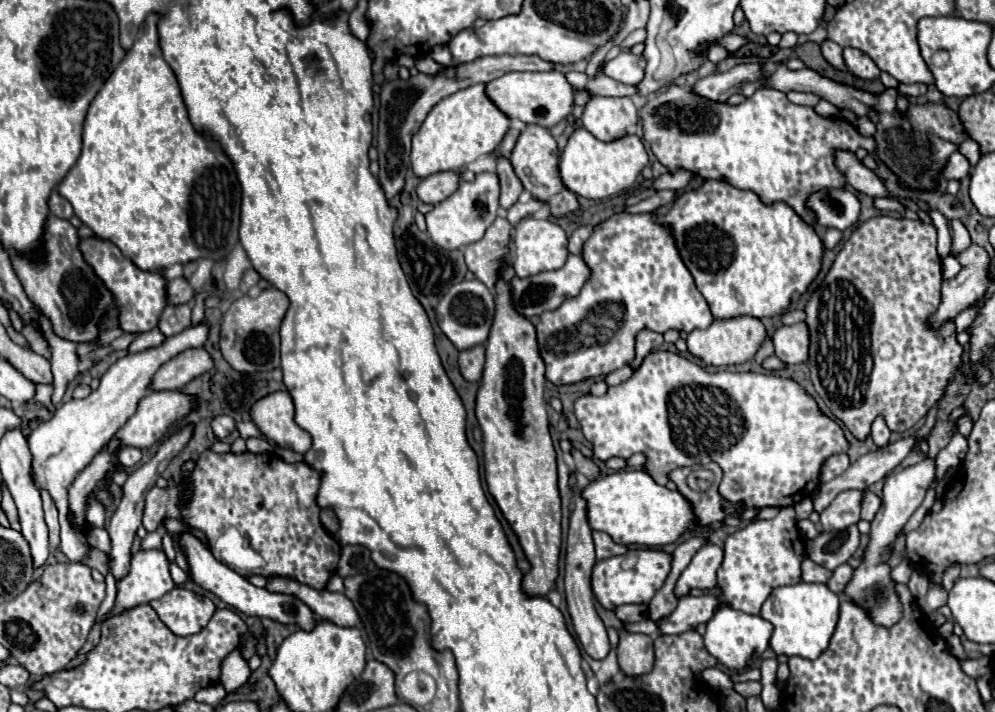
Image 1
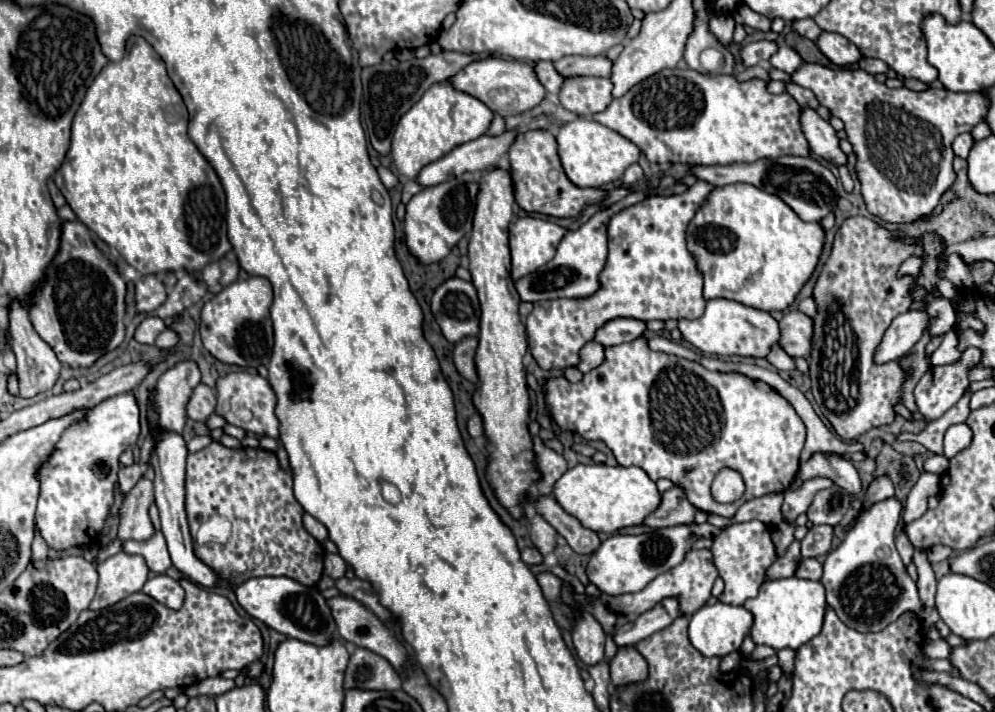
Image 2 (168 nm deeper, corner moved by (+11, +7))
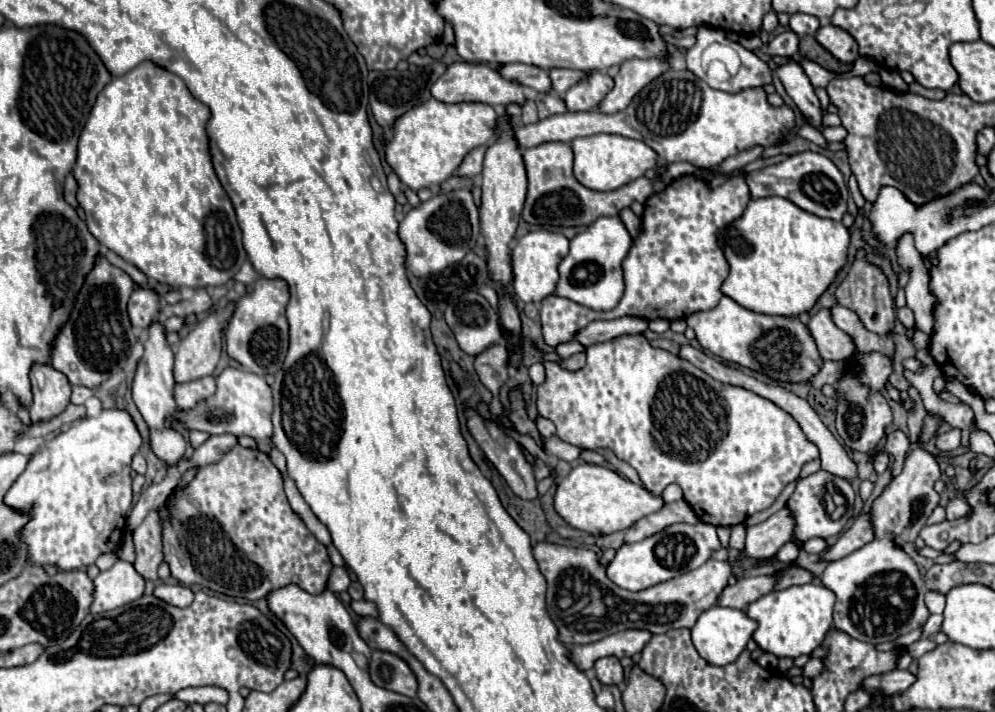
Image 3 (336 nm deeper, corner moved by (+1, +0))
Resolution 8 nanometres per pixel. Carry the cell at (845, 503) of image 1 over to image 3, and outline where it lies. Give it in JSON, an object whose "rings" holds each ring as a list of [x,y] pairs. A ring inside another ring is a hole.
{"rings":[[[817,470],[815,474],[801,478],[795,486],[795,492],[787,500],[787,510],[795,522],[793,536],[801,542],[809,538],[831,538],[837,536],[845,522],[853,516],[853,500],[855,492],[851,484],[843,478],[837,478],[825,470]]]}

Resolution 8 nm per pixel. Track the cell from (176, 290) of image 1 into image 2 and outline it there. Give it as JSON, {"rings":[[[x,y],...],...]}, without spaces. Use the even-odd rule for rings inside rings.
{"rings":[[[145,275],[135,285],[135,303],[139,313],[153,313],[167,299],[163,283],[155,275]]]}

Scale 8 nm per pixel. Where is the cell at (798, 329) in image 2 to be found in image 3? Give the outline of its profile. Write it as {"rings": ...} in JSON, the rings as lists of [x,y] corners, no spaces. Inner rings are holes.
{"rings":[[[821,308],[811,320],[809,330],[815,336],[823,360],[843,360],[855,352],[853,338],[835,326],[829,308]]]}

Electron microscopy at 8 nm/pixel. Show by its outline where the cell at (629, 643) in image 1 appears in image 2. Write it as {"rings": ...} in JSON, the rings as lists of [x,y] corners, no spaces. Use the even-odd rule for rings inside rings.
{"rings":[[[633,645],[619,647],[615,657],[609,661],[609,667],[611,667],[611,681],[615,685],[637,683],[647,677],[647,661]]]}

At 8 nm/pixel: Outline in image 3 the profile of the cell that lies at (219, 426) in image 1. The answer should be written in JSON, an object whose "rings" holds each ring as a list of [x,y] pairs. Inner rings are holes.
{"rings":[[[203,376],[203,378],[175,384],[173,396],[179,408],[193,408],[199,400],[205,400],[207,396],[211,396],[211,392],[215,392],[215,378]]]}

